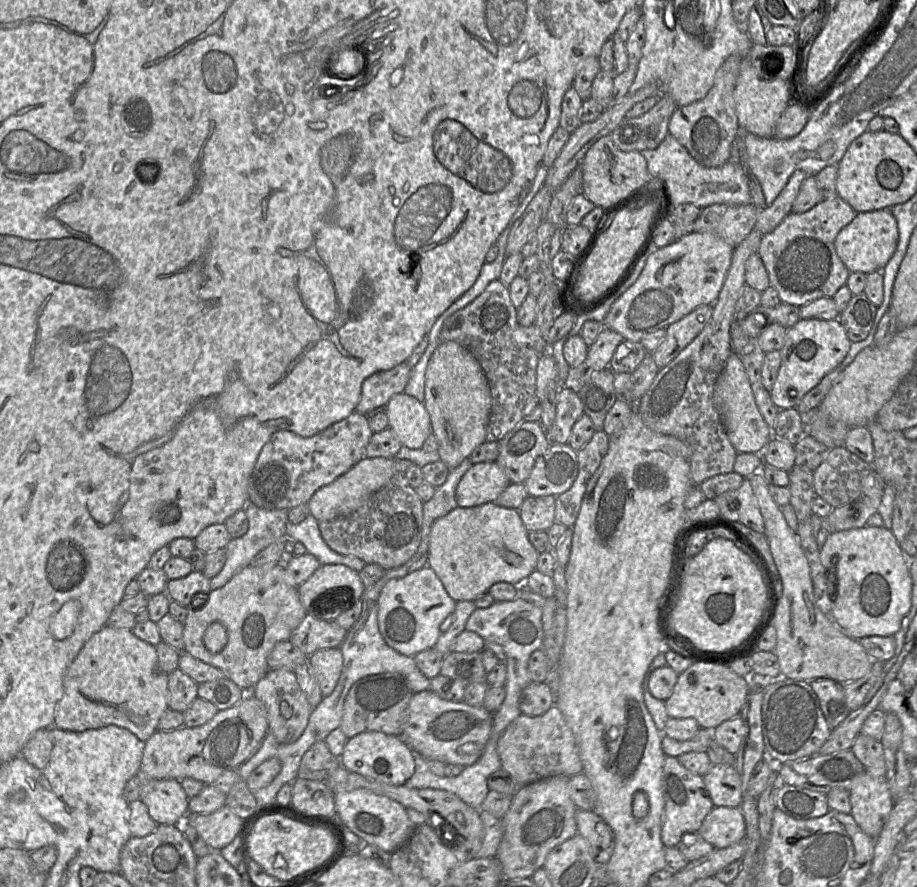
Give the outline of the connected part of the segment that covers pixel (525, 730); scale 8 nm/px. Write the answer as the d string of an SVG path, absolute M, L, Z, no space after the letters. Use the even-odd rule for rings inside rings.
M553 705L538 716L521 714L501 734L497 751L503 770L507 771L519 786L524 786L552 776L568 776L583 773L583 765L573 732L562 713Z

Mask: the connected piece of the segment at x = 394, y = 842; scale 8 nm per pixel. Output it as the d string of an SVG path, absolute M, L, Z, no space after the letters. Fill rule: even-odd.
M355 789L334 795L336 818L365 843L392 853L404 845L416 826L409 819L406 808L399 802L367 789Z

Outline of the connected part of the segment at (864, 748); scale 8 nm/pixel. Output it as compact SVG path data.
M859 733L854 740L851 751L871 776L875 778L886 777L884 751L880 741Z

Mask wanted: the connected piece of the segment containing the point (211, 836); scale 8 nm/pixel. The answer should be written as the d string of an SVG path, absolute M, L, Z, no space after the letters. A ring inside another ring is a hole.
M228 806L210 814L187 814L186 823L194 827L211 850L221 850L239 834L242 818Z

